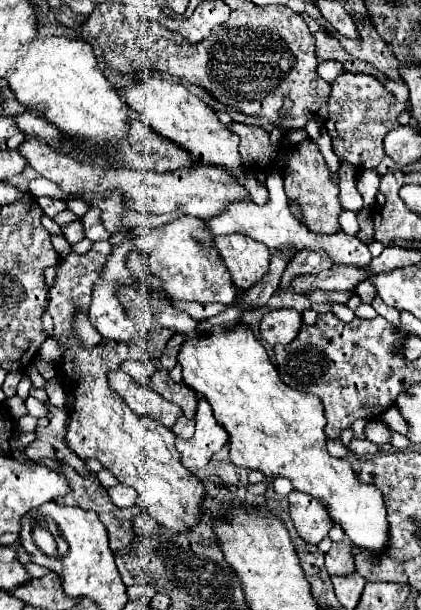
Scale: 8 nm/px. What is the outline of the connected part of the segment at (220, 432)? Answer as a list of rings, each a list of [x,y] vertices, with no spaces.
[[[205,398],[199,400],[195,422],[197,426],[195,426],[193,438],[175,440],[175,446],[181,454],[181,462],[189,472],[197,472],[199,468],[203,468],[211,460],[211,456],[227,444],[227,438],[229,438],[227,432],[215,420],[211,406]]]

